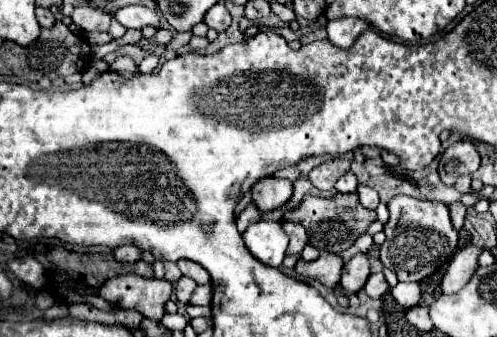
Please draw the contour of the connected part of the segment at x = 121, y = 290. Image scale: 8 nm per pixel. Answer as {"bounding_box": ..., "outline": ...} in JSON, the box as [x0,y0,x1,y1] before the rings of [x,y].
{"bounding_box":[99,273,171,321],"outline":[[[135,273],[117,275],[107,279],[99,289],[105,301],[117,303],[123,309],[137,309],[143,317],[161,321],[165,315],[165,303],[171,299],[171,283],[165,279],[147,279]]]}

